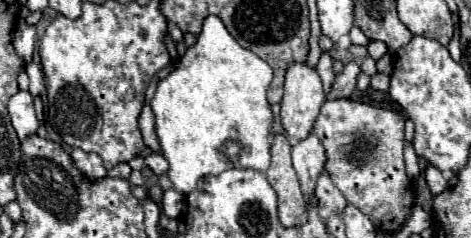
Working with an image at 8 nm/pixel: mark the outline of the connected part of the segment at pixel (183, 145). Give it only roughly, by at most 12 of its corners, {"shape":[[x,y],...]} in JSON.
{"shape":[[220,17],[152,97],[172,187],[266,171],[272,67]]}

